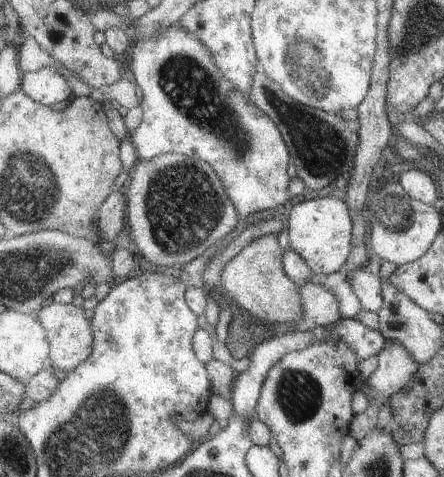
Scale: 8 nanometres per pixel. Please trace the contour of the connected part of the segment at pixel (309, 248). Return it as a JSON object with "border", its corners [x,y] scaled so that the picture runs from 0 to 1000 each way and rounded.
{"border":[[[757,411],[669,419],[646,455],[651,516],[714,577],[745,577],[777,564],[791,535],[795,461],[786,436]]]}

